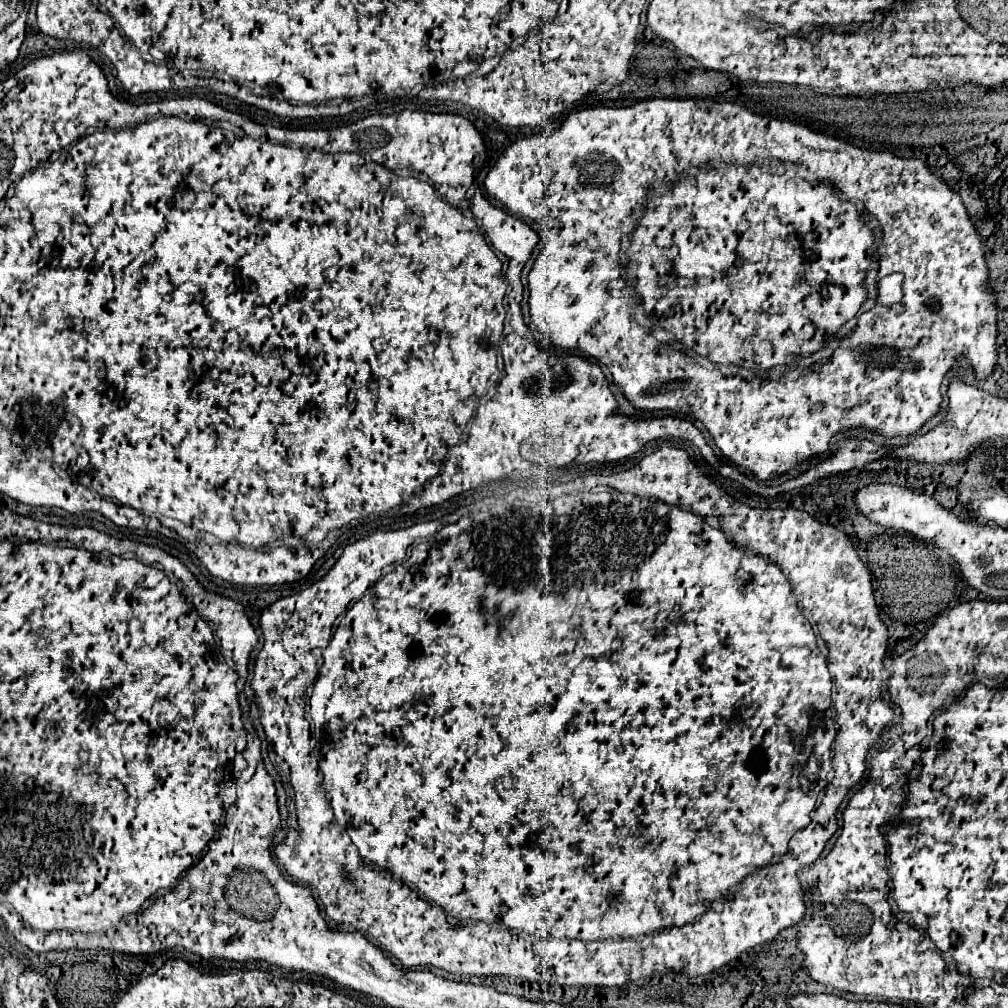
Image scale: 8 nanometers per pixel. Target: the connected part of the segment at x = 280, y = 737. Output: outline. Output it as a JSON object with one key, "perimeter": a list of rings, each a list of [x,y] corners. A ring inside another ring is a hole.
{"perimeter":[[[662,446],[656,452],[649,454],[644,457],[638,465],[626,472],[620,472],[620,474],[610,474],[610,475],[596,475],[598,478],[598,486],[608,486],[610,490],[618,490],[618,492],[572,492],[572,494],[564,494],[560,498],[542,498],[542,493],[544,487],[546,487],[548,496],[550,497],[550,491],[553,481],[550,482],[549,471],[546,472],[546,479],[544,480],[544,485],[538,485],[538,488],[534,490],[524,490],[524,498],[516,498],[516,504],[510,508],[490,508],[488,512],[478,512],[474,516],[469,516],[473,512],[480,511],[484,509],[484,503],[482,502],[482,493],[478,493],[476,500],[473,503],[470,503],[470,490],[458,494],[458,496],[452,496],[448,498],[446,502],[442,504],[436,504],[436,506],[428,506],[428,508],[412,508],[412,499],[404,503],[400,509],[400,512],[393,516],[393,527],[388,527],[388,530],[394,530],[394,532],[376,532],[368,538],[362,538],[350,546],[344,548],[344,554],[340,556],[340,560],[334,564],[334,568],[320,580],[316,582],[314,586],[294,594],[292,596],[286,596],[286,598],[280,598],[276,600],[274,604],[270,604],[268,608],[264,608],[262,616],[260,616],[260,628],[262,628],[262,634],[264,634],[264,646],[262,650],[258,652],[256,656],[256,662],[254,662],[254,676],[252,676],[252,682],[250,682],[250,688],[254,690],[254,702],[256,706],[260,708],[260,722],[262,722],[262,728],[264,728],[264,734],[266,734],[266,740],[268,740],[268,748],[270,752],[274,752],[274,756],[278,756],[280,760],[284,760],[288,764],[288,770],[290,770],[290,784],[296,792],[294,796],[294,804],[296,804],[296,826],[294,828],[288,828],[286,830],[286,838],[284,842],[280,842],[274,852],[278,856],[278,860],[284,864],[286,872],[294,878],[294,880],[300,880],[304,884],[310,884],[318,890],[318,896],[324,904],[324,910],[328,914],[328,918],[332,918],[334,922],[340,922],[340,924],[350,924],[354,926],[356,930],[360,932],[366,932],[368,930],[368,936],[378,940],[380,948],[390,952],[392,956],[396,956],[406,968],[416,968],[416,966],[436,966],[436,968],[442,968],[442,970],[448,970],[452,974],[474,974],[474,976],[486,976],[486,974],[508,974],[508,976],[514,976],[514,978],[522,978],[522,980],[528,980],[528,982],[538,982],[538,980],[548,980],[548,982],[556,982],[556,984],[578,984],[578,986],[622,986],[624,982],[630,982],[630,980],[638,980],[638,978],[646,978],[646,976],[654,976],[654,974],[662,974],[662,972],[682,972],[690,978],[696,978],[696,976],[704,976],[704,974],[710,974],[712,970],[724,966],[726,962],[738,958],[744,950],[756,946],[756,944],[762,944],[762,942],[768,942],[772,940],[780,930],[784,928],[790,928],[794,924],[798,924],[802,918],[804,918],[804,912],[806,912],[806,906],[802,902],[802,888],[800,888],[800,882],[798,882],[798,870],[806,868],[808,864],[816,862],[816,858],[822,854],[826,842],[832,838],[832,834],[838,830],[838,822],[836,822],[836,812],[838,812],[838,806],[840,802],[844,800],[844,796],[848,794],[850,786],[858,784],[864,770],[866,770],[866,754],[870,750],[870,746],[876,742],[876,738],[882,734],[884,726],[895,719],[895,712],[897,712],[896,707],[890,701],[890,694],[888,692],[888,678],[890,673],[886,673],[884,670],[884,654],[886,654],[886,648],[888,648],[888,630],[886,626],[882,624],[882,620],[878,618],[878,608],[876,608],[876,602],[874,602],[874,596],[872,596],[872,584],[870,584],[870,574],[866,570],[866,566],[860,562],[856,550],[852,548],[852,542],[848,540],[848,536],[844,532],[840,532],[838,528],[834,526],[828,526],[828,524],[820,524],[818,520],[814,520],[810,514],[802,512],[802,510],[797,510],[793,507],[786,507],[783,509],[773,509],[773,508],[750,508],[746,504],[742,504],[741,501],[736,500],[732,496],[728,495],[722,488],[717,486],[717,484],[711,480],[709,477],[704,475],[699,468],[696,468],[696,463],[690,460],[690,456],[684,452],[684,450],[678,450],[678,448],[672,446]],[[467,506],[467,513],[459,513],[459,519],[456,524],[450,524],[450,526],[444,526],[442,530],[438,530],[434,536],[426,538],[422,544],[418,544],[416,548],[412,548],[412,556],[408,556],[406,560],[406,566],[400,564],[396,566],[394,572],[386,574],[380,582],[380,574],[382,574],[382,568],[386,564],[392,564],[392,562],[400,562],[404,556],[406,556],[406,548],[412,546],[418,538],[424,536],[422,532],[422,526],[413,526],[418,524],[421,521],[429,521],[440,519],[450,513],[453,513],[457,508]],[[700,516],[718,516],[720,518],[720,528],[724,530],[716,530],[712,528],[704,518]],[[344,614],[344,620],[340,620],[336,632],[334,632],[334,624],[338,620],[338,616]],[[816,636],[820,636],[826,646],[828,646],[828,656],[824,660],[822,656],[822,650],[818,648],[816,644]],[[886,687],[887,691],[883,692],[883,688]],[[310,701],[310,706],[312,706],[312,720],[314,720],[314,738],[318,740],[318,746],[316,746],[316,752],[318,752],[318,760],[314,756],[314,746],[310,742],[310,722],[306,720],[306,704]],[[830,768],[834,768],[834,778],[828,782],[826,786],[826,774],[830,772]],[[824,792],[824,798],[822,798],[822,804],[814,810],[816,806],[816,800],[818,800],[818,794]],[[404,882],[410,882],[414,884],[428,900],[420,898],[418,892],[410,890]],[[736,888],[736,894],[732,900],[724,902],[724,908],[722,912],[714,912],[712,906],[714,904],[720,904],[722,900],[730,898],[732,892]],[[446,912],[452,914],[454,918],[458,920],[464,920],[464,918],[470,918],[470,920],[482,920],[482,922],[474,922],[474,924],[466,924],[466,926],[456,926],[456,928],[450,928],[448,922],[446,922]]]}

